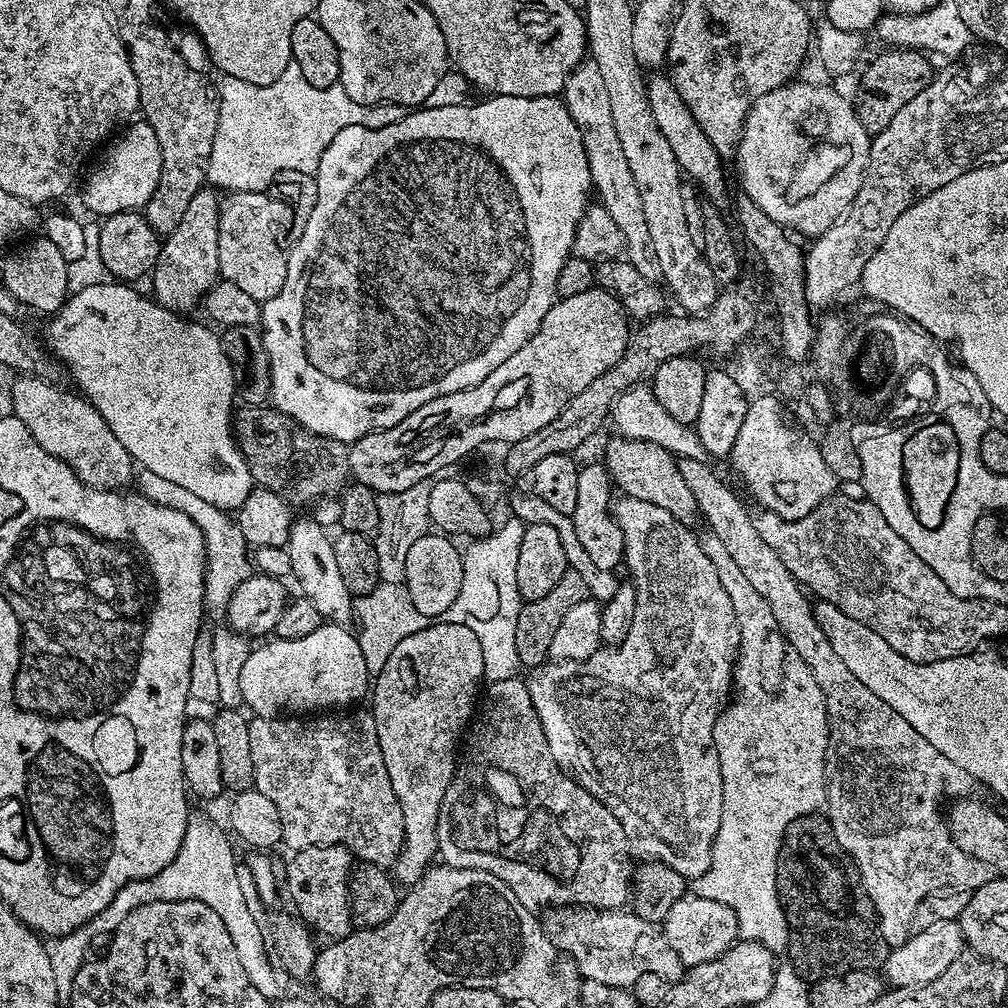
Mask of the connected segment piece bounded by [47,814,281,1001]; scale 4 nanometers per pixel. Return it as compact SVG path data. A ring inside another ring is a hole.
M189 815L182 846L170 866L145 880L131 880L118 890L118 894L114 894L114 902L110 902L110 906L102 910L102 914L90 918L81 928L76 928L70 934L49 939L47 945L50 967L54 969L58 994L62 998L69 995L70 970L75 970L84 963L90 952L90 938L115 932L116 927L125 920L126 914L130 914L130 910L159 900L197 900L206 902L206 906L210 906L210 910L214 910L214 914L218 914L218 918L226 922L226 930L230 930L230 938L234 938L234 946L238 946L238 958L246 974L250 974L250 982L258 986L258 990L267 1000L275 1001L281 995L280 980L276 977L278 968L270 959L265 929L264 932L260 929L260 924L248 905L248 896L240 885L236 852L228 841L229 833L225 832L208 816Z

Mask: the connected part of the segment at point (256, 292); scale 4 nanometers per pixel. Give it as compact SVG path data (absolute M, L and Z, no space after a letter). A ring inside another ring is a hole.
M229 192L220 202L216 259L219 275L261 302L274 298L286 282L288 257L278 242L281 218L282 202L268 192Z

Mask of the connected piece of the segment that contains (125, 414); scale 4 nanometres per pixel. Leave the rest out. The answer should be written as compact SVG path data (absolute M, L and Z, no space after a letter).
M109 282L71 293L63 306L49 319L52 321L48 324L46 347L64 365L70 380L72 376L73 382L77 384L75 387L96 407L98 414L106 418L106 426L114 430L114 438L118 438L118 442L126 446L126 450L140 468L151 470L153 474L158 474L169 482L176 483L177 486L185 487L196 497L210 502L210 506L218 506L227 513L238 510L242 502L246 502L246 498L252 493L254 483L250 470L247 469L246 458L240 452L236 437L233 435L234 405L238 400L238 373L226 358L223 339L217 333L215 336L211 332L213 329L207 323L195 324L192 320L183 320L179 316L181 314L179 311L157 302L151 295L139 296L132 288L135 287L128 282Z

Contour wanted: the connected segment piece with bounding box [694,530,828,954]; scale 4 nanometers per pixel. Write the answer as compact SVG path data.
M711 530L700 536L700 545L714 562L714 570L734 602L734 614L738 618L740 631L740 653L736 655L736 671L732 673L734 695L714 726L713 744L720 759L722 770L722 822L712 847L712 861L708 872L695 881L695 895L710 898L730 906L736 915L739 935L766 946L774 954L783 953L784 935L787 930L785 915L780 916L773 892L773 861L776 859L777 840L792 817L810 808L820 807L821 800L821 757L828 743L828 715L826 698L822 698L822 686L814 682L810 666L802 662L802 654L790 646L780 633L770 606L754 585L749 582L742 569L726 550L718 534Z

